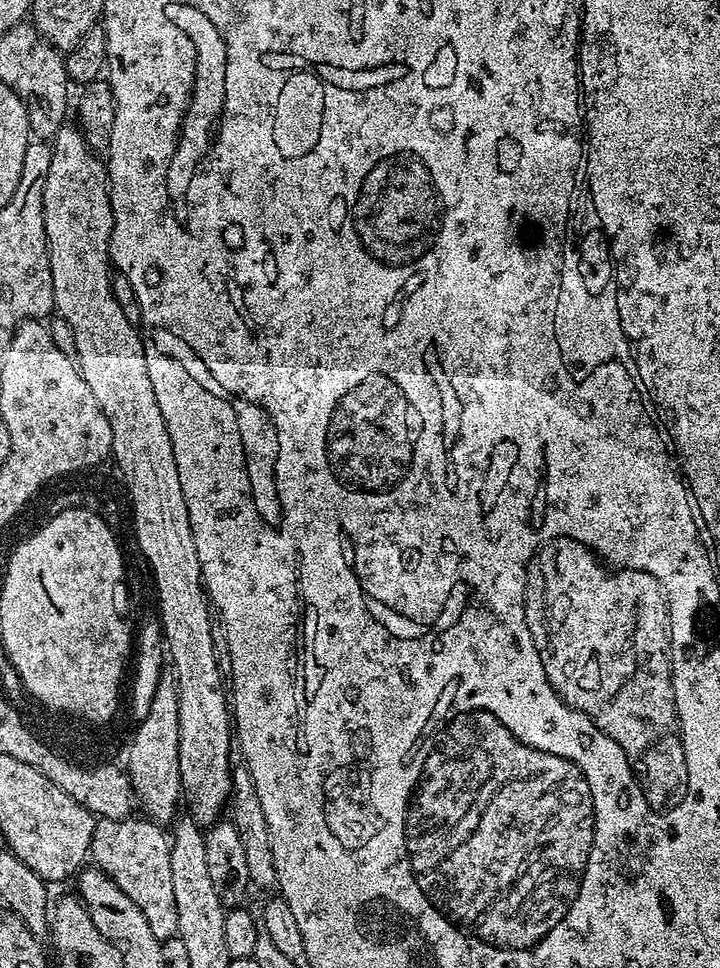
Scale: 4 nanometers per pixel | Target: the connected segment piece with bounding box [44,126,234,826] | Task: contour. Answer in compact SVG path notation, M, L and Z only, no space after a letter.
M65 126L56 131L54 139L51 141L52 161L50 162L50 174L46 174L44 183L44 225L46 226L46 242L48 243L48 257L50 258L50 274L54 282L54 308L62 319L74 330L74 342L77 343L78 367L86 386L90 386L90 394L98 398L98 406L112 416L112 428L116 428L116 456L120 456L119 465L128 472L128 481L132 484L132 496L136 496L136 504L130 511L130 517L136 523L136 544L140 547L142 555L148 559L148 564L152 567L152 572L156 575L156 600L160 603L160 624L164 627L162 633L163 643L166 645L166 656L172 664L171 671L176 673L178 682L178 766L180 767L180 787L182 789L182 800L188 804L187 815L192 821L201 826L211 826L225 815L230 804L232 795L232 763L234 755L231 752L231 742L234 739L234 721L230 711L230 696L226 691L226 683L219 677L218 665L214 660L213 639L210 636L210 601L208 593L204 590L204 581L200 579L200 563L198 562L198 550L194 546L194 534L190 530L190 514L186 510L186 498L182 494L182 482L178 482L178 466L174 462L174 450L170 446L170 434L166 430L166 422L162 422L162 410L158 410L158 398L154 398L154 386L150 386L150 370L148 369L149 357L146 355L146 344L138 333L138 328L126 322L122 309L115 301L112 293L112 279L110 275L110 257L108 255L108 243L112 237L112 207L108 197L108 170L105 161L84 140L79 127Z

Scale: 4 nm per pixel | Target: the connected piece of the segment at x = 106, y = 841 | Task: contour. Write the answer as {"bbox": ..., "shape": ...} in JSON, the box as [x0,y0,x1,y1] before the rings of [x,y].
{"bbox":[90,819,178,942],"shape":[[[97,819],[92,835],[90,860],[112,879],[130,902],[142,910],[154,938],[161,942],[178,933],[178,906],[174,902],[174,886],[170,875],[170,836],[155,820]]]}

